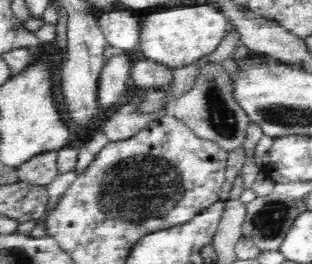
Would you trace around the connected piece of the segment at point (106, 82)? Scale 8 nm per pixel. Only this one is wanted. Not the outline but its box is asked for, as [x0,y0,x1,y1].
[98,50,136,111]

